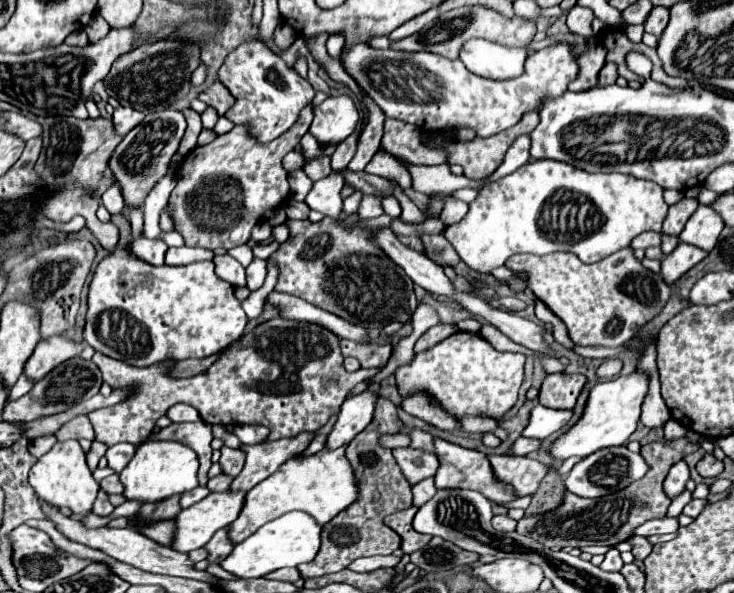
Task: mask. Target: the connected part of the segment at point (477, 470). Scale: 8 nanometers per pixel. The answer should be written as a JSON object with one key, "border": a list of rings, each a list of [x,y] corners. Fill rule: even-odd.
{"border":[[[435,438],[435,450],[441,456],[441,468],[435,476],[435,488],[437,490],[445,490],[445,488],[461,488],[461,490],[477,490],[481,492],[485,498],[489,498],[491,502],[511,502],[515,500],[511,488],[507,488],[505,484],[499,484],[495,480],[495,476],[491,476],[491,464],[487,464],[487,456],[477,452],[477,450],[467,450],[461,448],[457,444],[445,442]]]}

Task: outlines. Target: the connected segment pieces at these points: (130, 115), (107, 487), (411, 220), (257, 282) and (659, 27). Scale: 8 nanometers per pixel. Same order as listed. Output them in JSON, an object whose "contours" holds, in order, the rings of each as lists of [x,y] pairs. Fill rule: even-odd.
{"contours":[[[[123,106],[115,108],[113,124],[115,124],[115,130],[117,130],[119,134],[123,134],[123,136],[125,136],[127,132],[131,132],[141,120],[143,120],[143,114],[141,114],[139,110],[135,110],[135,108],[123,108]]],[[[114,473],[106,478],[104,478],[100,482],[100,486],[108,494],[122,494],[124,491],[124,487],[120,482],[119,475],[117,473]]],[[[391,181],[391,184],[393,186],[393,195],[397,198],[401,206],[401,220],[407,222],[407,224],[421,224],[425,220],[423,212],[403,194],[403,190],[396,182]]],[[[255,258],[247,266],[247,288],[251,292],[261,288],[261,284],[263,284],[263,268],[265,268],[265,260],[259,260],[259,258]]],[[[653,8],[651,16],[645,22],[645,32],[655,34],[657,38],[663,34],[663,30],[669,24],[669,10],[667,8]]]]}

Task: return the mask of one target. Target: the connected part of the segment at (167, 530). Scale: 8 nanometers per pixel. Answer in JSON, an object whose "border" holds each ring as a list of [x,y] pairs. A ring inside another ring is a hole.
{"border":[[[159,520],[155,524],[141,524],[141,528],[137,530],[161,546],[171,546],[175,536],[175,520]]]}

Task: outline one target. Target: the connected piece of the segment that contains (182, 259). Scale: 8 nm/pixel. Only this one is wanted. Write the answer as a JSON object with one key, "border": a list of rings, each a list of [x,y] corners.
{"border":[[[169,248],[165,254],[165,264],[169,266],[185,266],[191,262],[199,262],[199,260],[213,260],[213,252],[211,250],[203,250],[203,248]]]}

